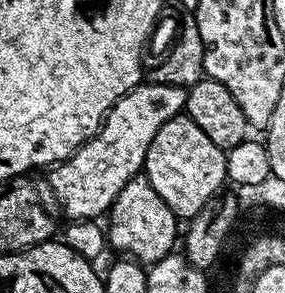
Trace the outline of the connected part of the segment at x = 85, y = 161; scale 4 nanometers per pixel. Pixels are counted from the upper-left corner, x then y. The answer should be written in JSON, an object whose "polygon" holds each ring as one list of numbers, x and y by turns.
{"polygon":[[140,82,132,92,127,92,115,101,107,111,103,125,91,140,87,140,68,159,54,165,51,172,51,188,55,191,54,203,63,207,71,220,93,220,110,209,117,194,129,182,129,178,140,175,149,150,149,142,169,118,180,115,187,106,187,89]]}

